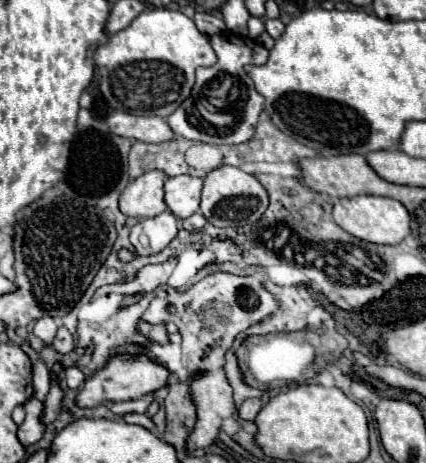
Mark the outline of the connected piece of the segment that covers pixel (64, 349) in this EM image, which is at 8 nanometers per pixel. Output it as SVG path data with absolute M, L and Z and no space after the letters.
M61 326L61 328L57 330L57 336L55 336L51 348L53 348L55 352L59 352L59 354L69 354L69 352L75 348L75 346L73 346L73 338L71 338L71 334L69 334L69 330L67 330L65 326Z

